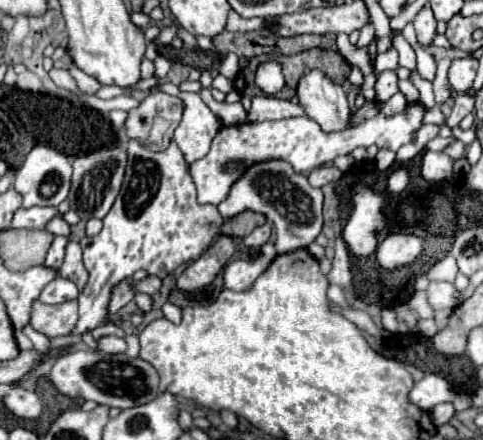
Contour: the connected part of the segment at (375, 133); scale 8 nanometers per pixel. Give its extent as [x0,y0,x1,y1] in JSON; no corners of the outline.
[190,102,422,206]

